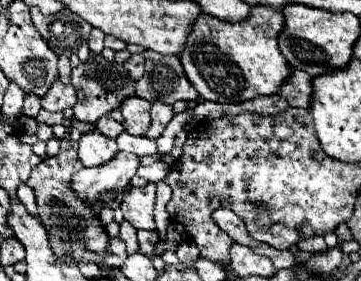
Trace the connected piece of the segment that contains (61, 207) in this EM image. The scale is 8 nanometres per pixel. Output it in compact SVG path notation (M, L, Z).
M62 149L58 155L44 159L38 167L34 167L30 179L26 181L36 193L36 205L40 221L50 237L50 249L54 251L56 259L70 259L74 263L96 263L102 265L104 257L108 255L110 237L102 227L100 219L94 215L90 203L80 199L72 191L72 175L84 169L82 161L78 159L76 149Z

